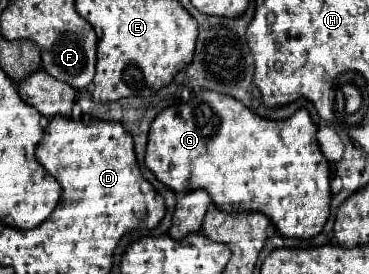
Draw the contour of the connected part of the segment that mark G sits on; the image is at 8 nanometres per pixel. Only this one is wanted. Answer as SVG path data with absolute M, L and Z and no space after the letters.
M197 91L189 103L167 107L157 115L149 131L145 163L151 173L175 193L203 189L221 211L259 211L273 221L283 237L311 239L323 231L331 205L331 169L317 145L315 135L317 127L305 109L299 109L287 121L267 121L249 111L237 99L215 91Z

